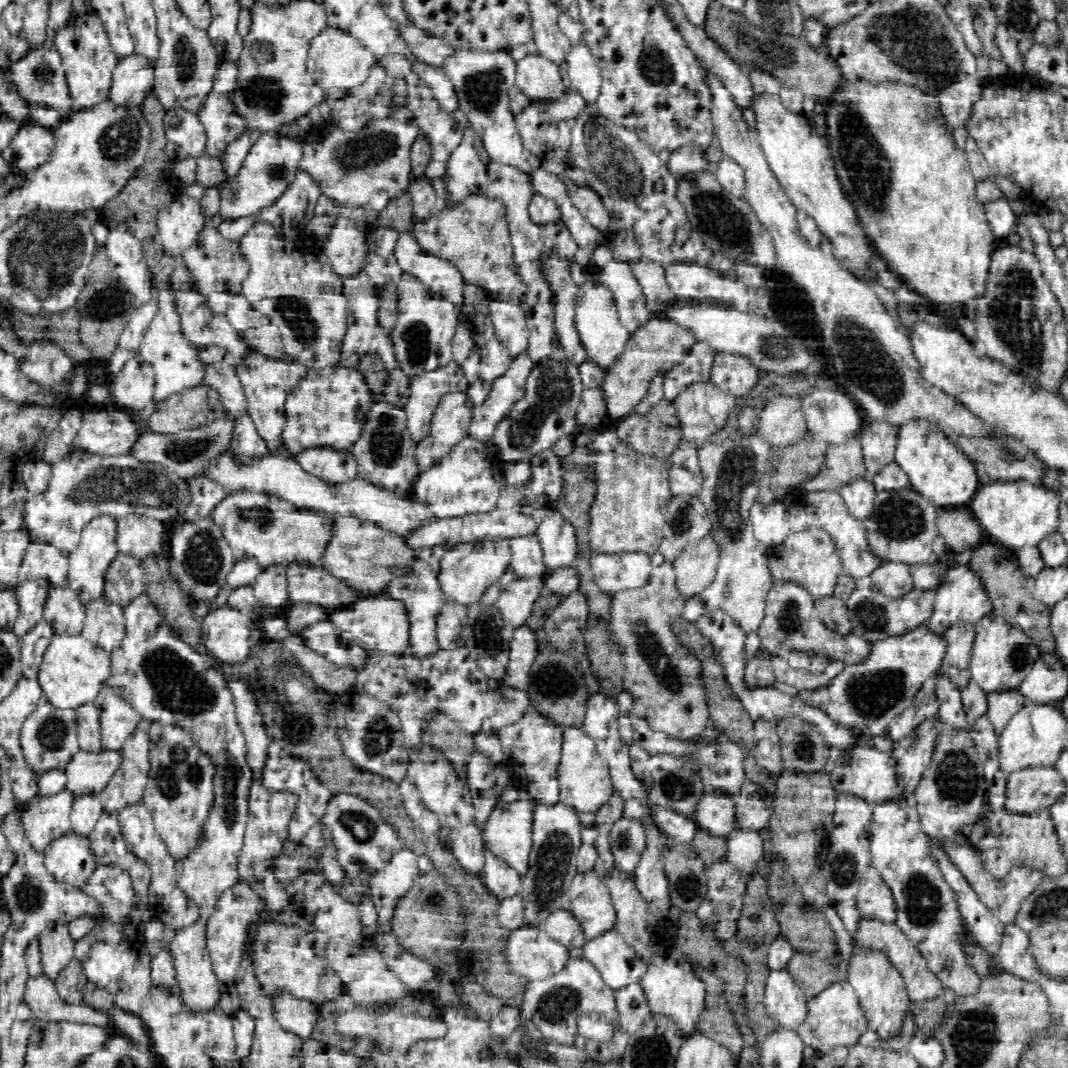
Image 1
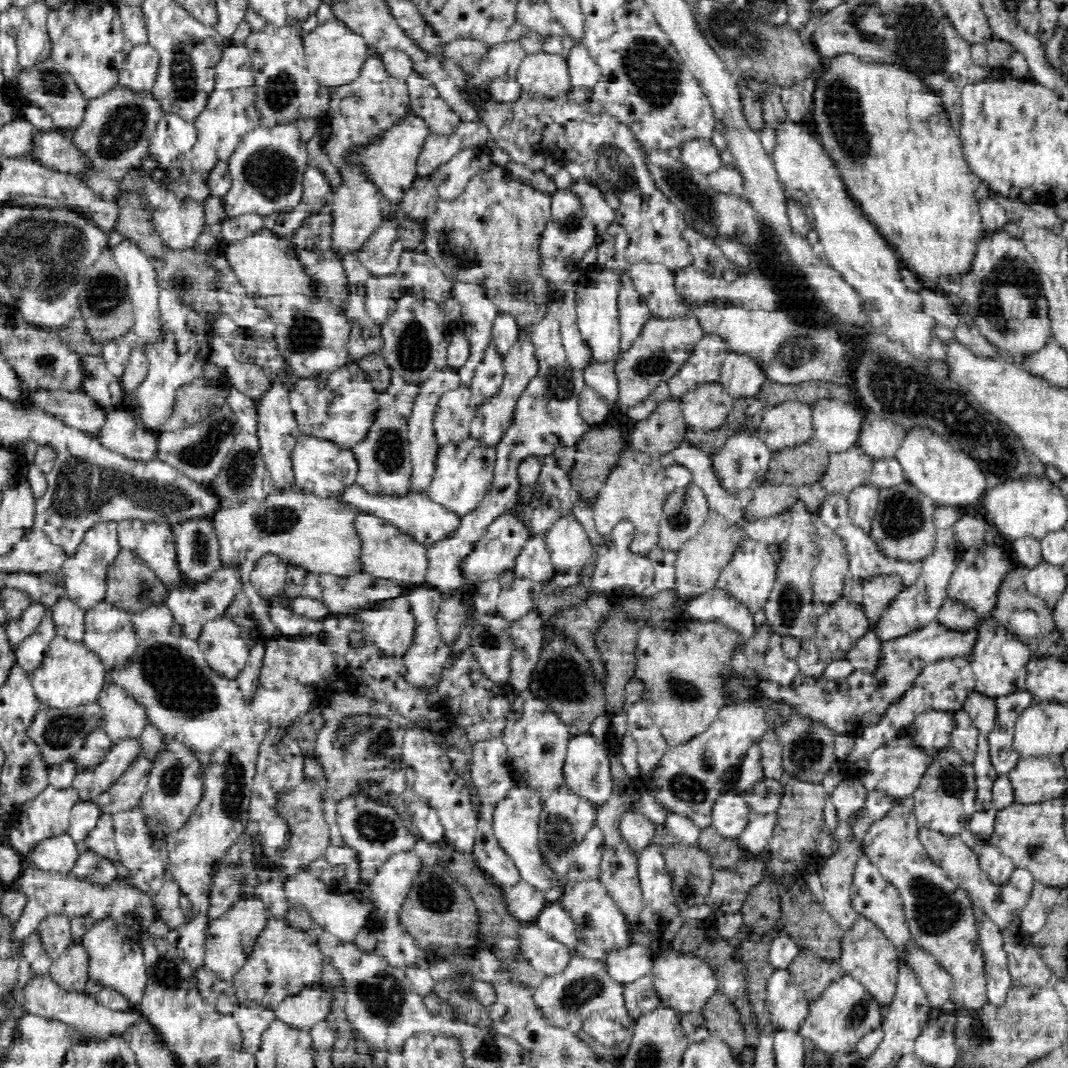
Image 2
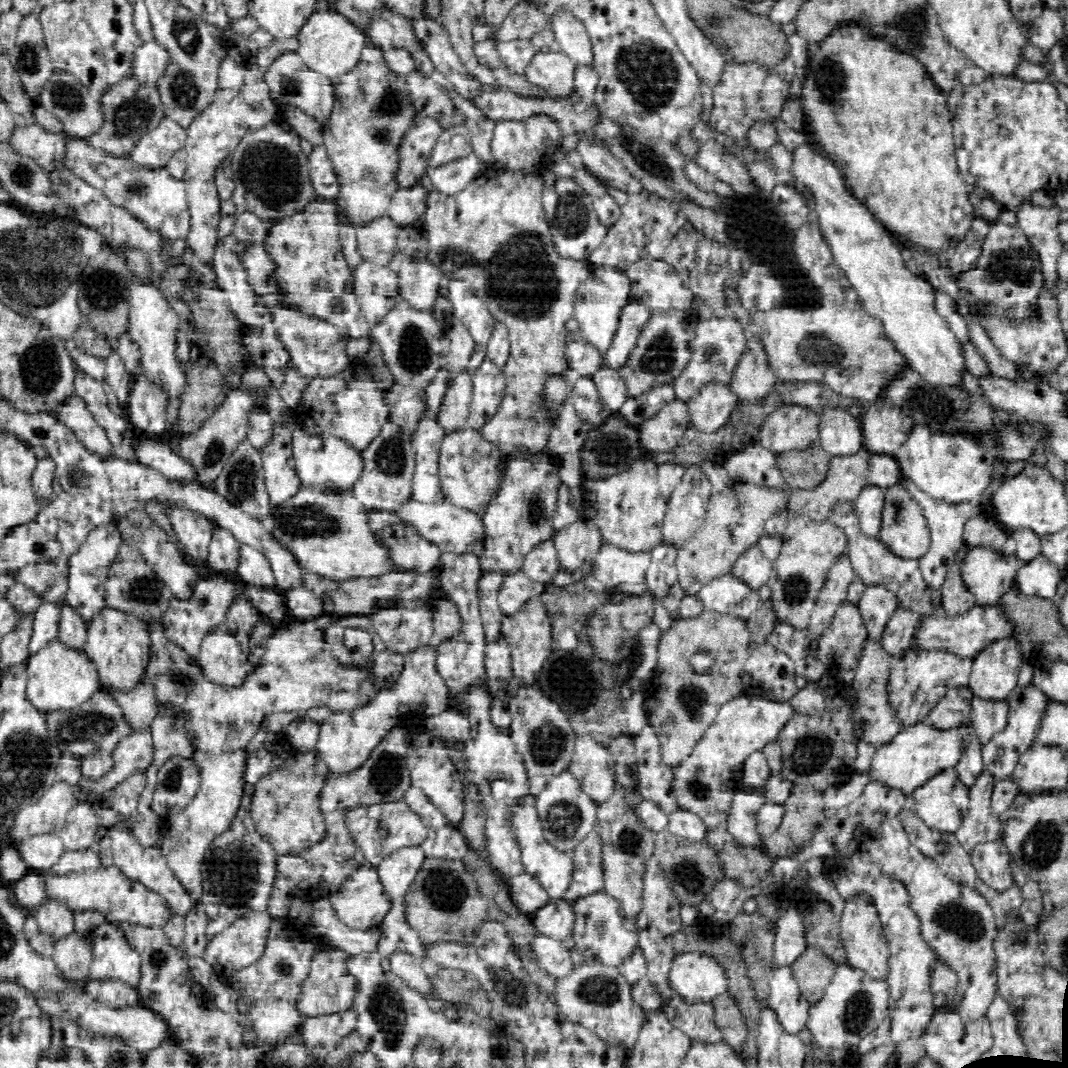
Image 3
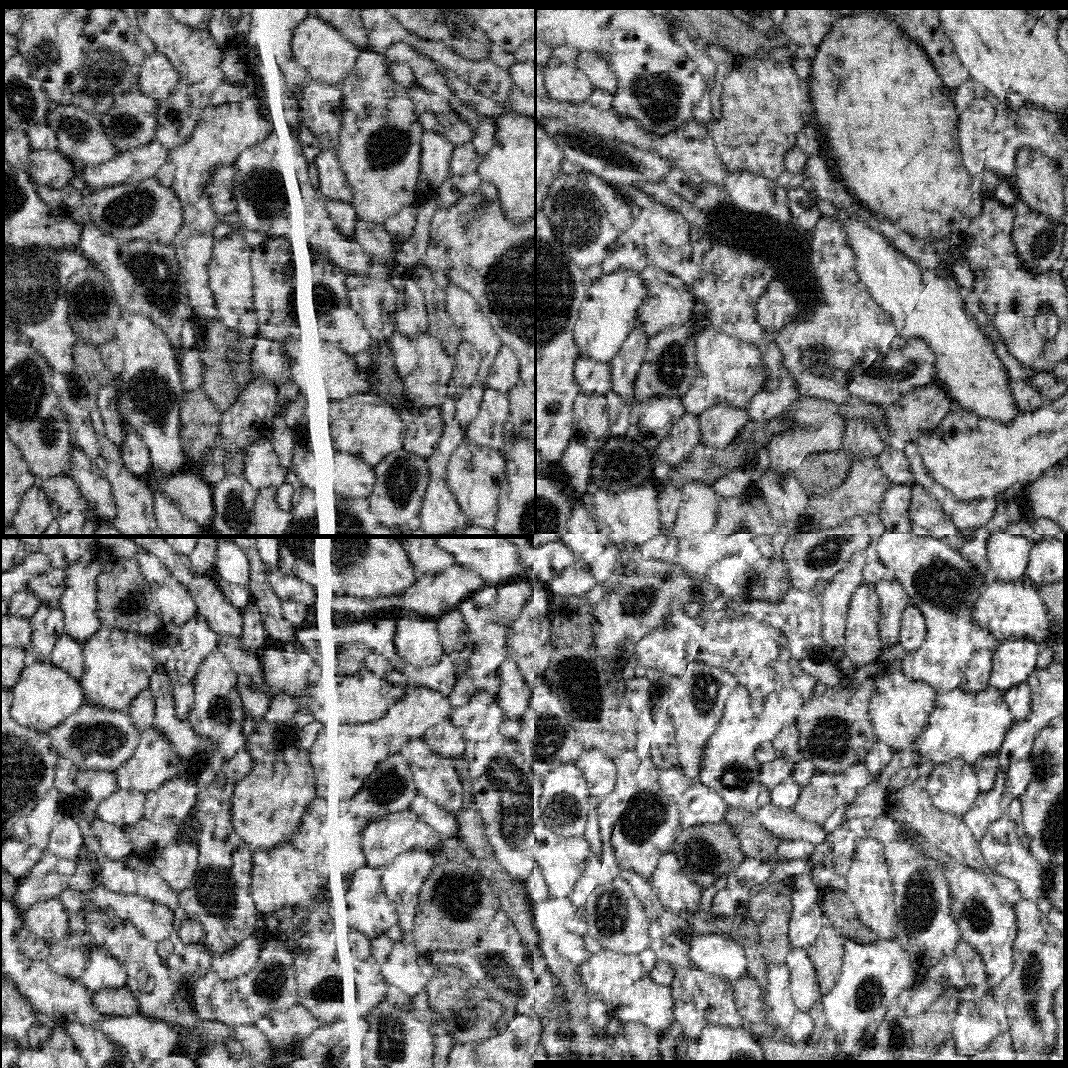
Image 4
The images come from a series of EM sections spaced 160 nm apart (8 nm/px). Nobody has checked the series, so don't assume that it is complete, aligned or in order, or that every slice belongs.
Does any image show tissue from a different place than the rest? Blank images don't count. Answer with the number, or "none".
none

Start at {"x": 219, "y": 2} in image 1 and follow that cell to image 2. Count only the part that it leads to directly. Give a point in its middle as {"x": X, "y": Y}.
{"x": 232, "y": 5}

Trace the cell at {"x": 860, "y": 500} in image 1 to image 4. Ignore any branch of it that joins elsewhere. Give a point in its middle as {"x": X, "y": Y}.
{"x": 894, "y": 516}

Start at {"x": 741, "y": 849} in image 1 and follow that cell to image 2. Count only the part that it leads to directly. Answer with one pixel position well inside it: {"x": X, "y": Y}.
{"x": 754, "y": 840}

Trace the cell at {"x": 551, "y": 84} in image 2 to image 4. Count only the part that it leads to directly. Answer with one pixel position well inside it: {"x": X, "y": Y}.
{"x": 566, "y": 83}

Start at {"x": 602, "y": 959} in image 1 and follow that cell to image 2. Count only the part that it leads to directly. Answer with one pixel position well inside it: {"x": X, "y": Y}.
{"x": 624, "y": 965}

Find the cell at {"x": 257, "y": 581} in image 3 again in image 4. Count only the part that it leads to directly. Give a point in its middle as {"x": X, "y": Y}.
{"x": 234, "y": 568}

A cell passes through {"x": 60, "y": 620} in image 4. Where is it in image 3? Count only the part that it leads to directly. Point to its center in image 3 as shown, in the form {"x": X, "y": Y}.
{"x": 46, "y": 629}

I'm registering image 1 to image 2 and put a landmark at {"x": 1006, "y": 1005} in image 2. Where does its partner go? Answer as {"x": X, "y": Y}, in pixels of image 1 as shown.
{"x": 1006, "y": 1005}

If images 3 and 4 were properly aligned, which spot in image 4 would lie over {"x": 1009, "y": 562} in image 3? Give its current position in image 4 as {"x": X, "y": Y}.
{"x": 1025, "y": 544}

